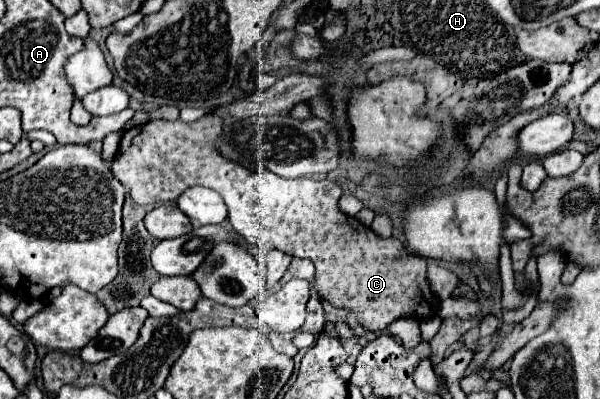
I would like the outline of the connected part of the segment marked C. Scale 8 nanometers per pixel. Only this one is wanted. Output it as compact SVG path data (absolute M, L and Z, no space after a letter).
M211 113L209 117L201 117L201 121L183 123L183 121L147 121L145 125L137 125L123 133L121 147L117 157L113 159L113 175L129 187L133 201L139 205L159 203L159 201L175 201L185 189L191 185L203 185L215 189L227 209L229 223L237 235L241 235L247 243L259 249L279 249L287 255L311 259L315 265L315 281L313 287L321 301L329 301L333 307L341 307L349 313L355 313L357 321L371 333L383 331L397 319L415 317L419 321L427 321L437 317L441 307L441 299L433 293L427 281L427 263L419 257L405 257L403 243L397 237L379 237L369 227L361 225L355 217L349 217L339 211L341 189L329 181L315 179L283 179L269 171L253 173L241 165L233 165L229 159L221 157L215 149L217 133L221 133L221 117Z

